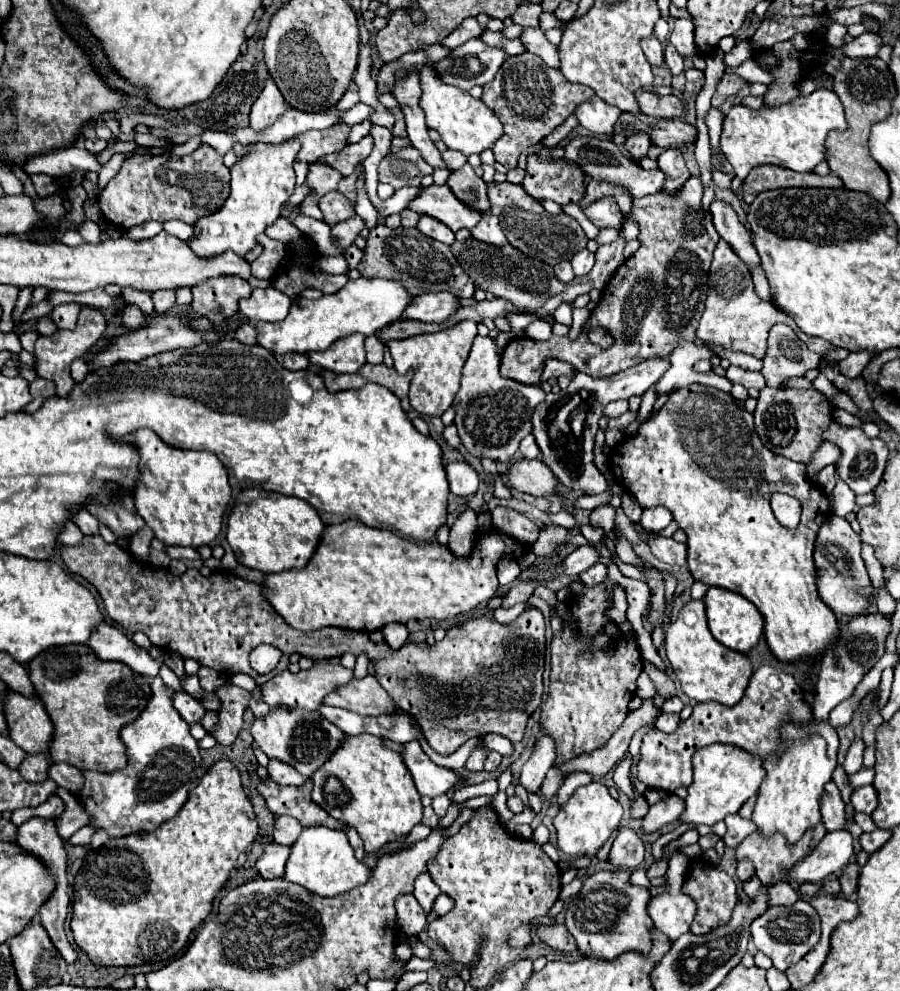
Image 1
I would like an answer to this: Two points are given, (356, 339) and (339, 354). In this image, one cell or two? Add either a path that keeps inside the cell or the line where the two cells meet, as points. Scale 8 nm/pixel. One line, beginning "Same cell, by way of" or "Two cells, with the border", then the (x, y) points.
Same cell, by way of (346, 348)

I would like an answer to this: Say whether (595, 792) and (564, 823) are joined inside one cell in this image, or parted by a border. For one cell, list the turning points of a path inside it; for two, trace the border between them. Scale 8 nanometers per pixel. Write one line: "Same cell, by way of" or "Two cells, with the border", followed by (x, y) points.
Same cell, by way of (567, 826)

